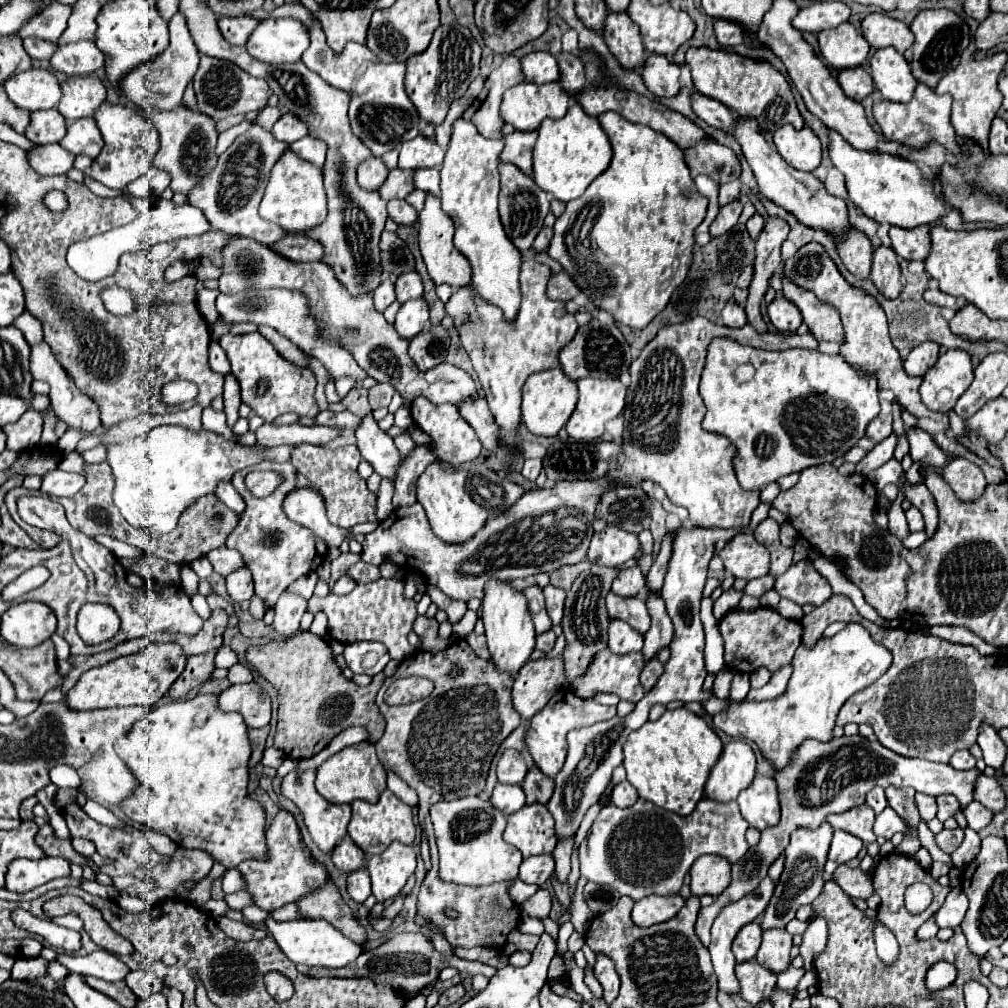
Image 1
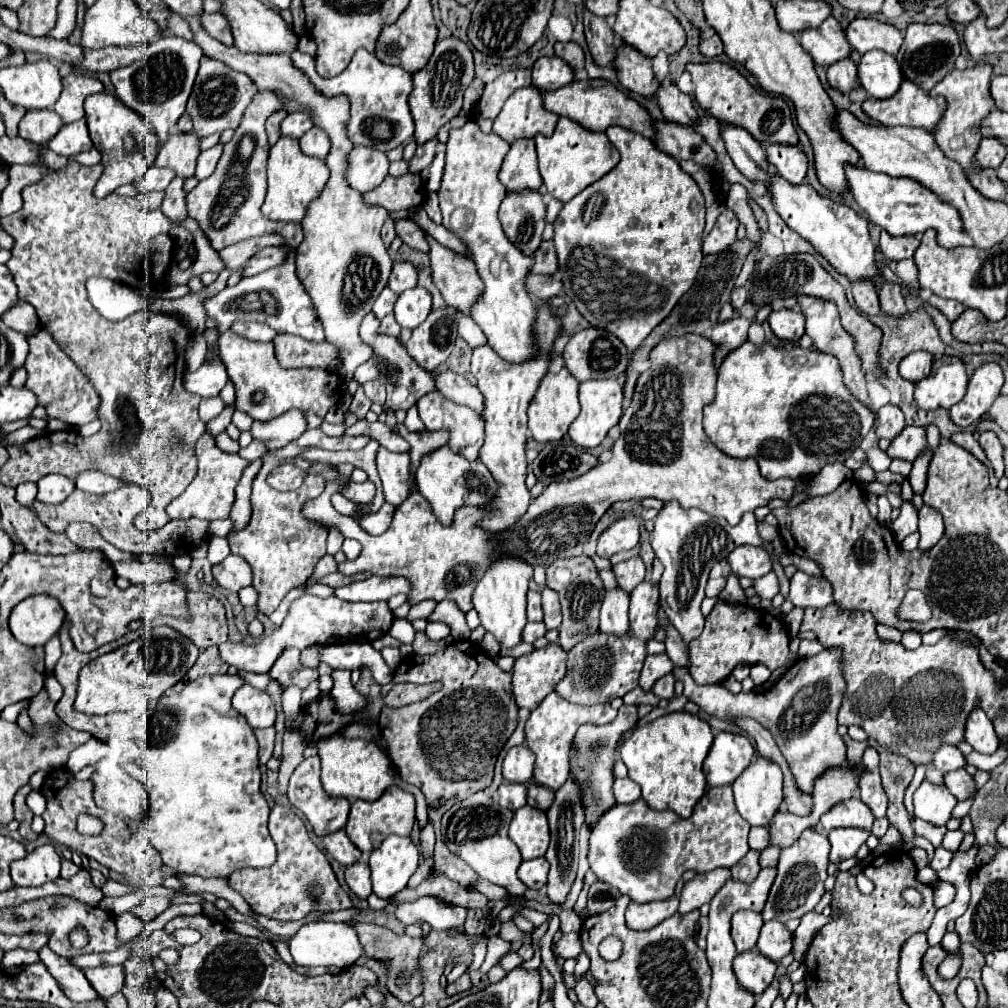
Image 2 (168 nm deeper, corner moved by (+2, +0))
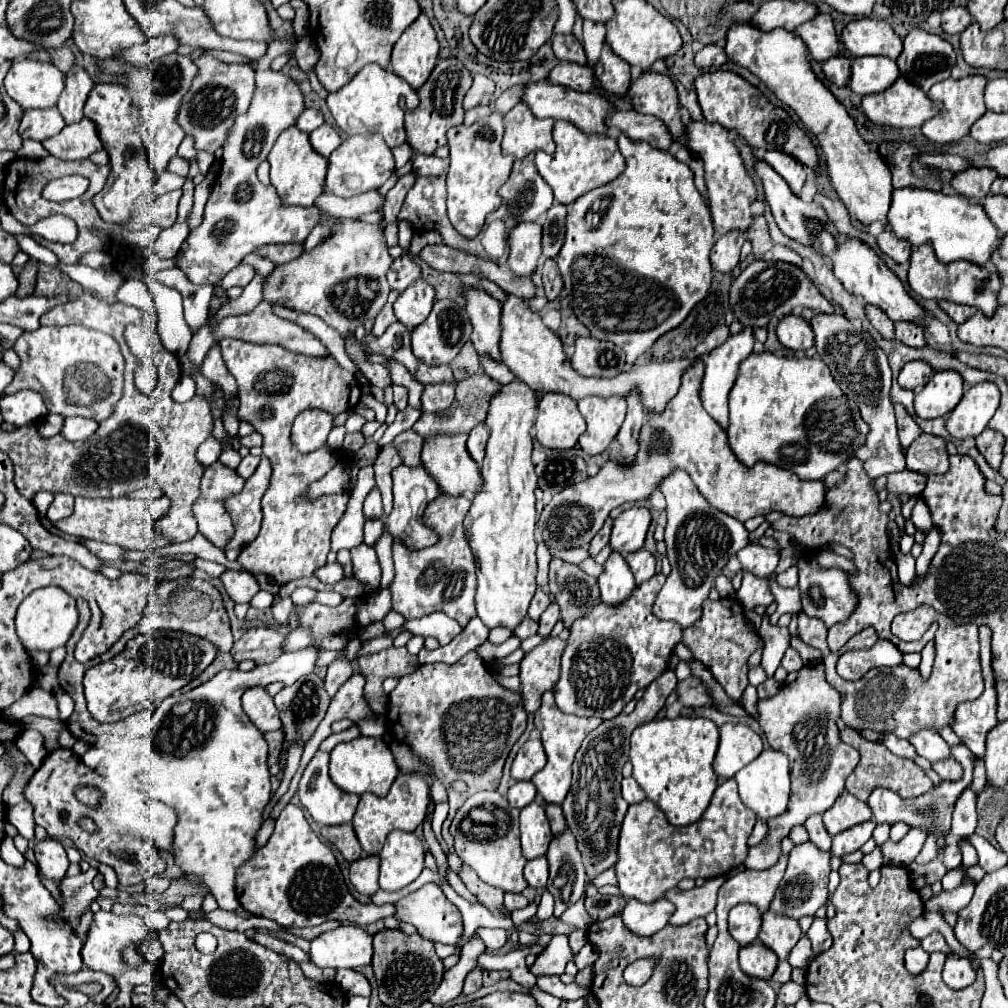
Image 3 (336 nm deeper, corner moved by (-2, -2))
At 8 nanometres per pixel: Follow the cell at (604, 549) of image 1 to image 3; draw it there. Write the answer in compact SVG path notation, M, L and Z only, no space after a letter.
M628 508L616 520L610 536L610 548L626 556L628 552L636 552L644 546L644 538L650 526L648 508Z

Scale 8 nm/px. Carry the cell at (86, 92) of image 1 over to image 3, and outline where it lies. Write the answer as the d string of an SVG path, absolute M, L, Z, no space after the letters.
M74 66L66 74L66 88L64 88L64 92L56 104L60 114L64 116L66 124L72 124L72 122L78 122L84 118L82 108L84 108L84 102L86 102L86 98L94 86L96 86L96 82L80 66Z

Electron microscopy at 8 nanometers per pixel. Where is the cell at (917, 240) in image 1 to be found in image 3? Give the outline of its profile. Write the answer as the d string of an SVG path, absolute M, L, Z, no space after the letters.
M888 230L882 232L882 234L876 238L876 242L878 242L878 248L880 248L886 256L890 256L894 262L906 264L906 262L910 260L912 244L908 244L906 240L896 238L892 232L888 232Z

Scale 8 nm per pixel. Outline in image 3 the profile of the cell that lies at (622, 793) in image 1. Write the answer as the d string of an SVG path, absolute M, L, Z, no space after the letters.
M624 778L622 780L622 796L628 804L636 804L636 802L642 802L646 798L644 790L638 786L638 782L634 778Z

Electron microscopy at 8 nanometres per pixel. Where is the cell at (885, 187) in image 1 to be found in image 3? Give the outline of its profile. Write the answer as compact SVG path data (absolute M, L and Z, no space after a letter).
M896 188L892 192L892 206L888 210L888 230L912 246L932 242L936 258L944 264L954 260L968 260L986 264L998 246L998 228L986 216L982 204L972 204L958 194L930 192L926 188Z

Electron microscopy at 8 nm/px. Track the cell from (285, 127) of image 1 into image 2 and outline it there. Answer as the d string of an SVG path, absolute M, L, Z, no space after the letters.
M292 112L282 120L282 134L284 136L292 136L292 138L300 138L308 128L312 128L314 122L310 118L310 114L306 112Z

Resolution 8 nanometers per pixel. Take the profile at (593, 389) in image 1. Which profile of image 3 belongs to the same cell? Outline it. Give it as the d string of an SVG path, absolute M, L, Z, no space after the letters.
M588 396L578 400L578 408L586 420L586 432L578 440L580 448L586 454L604 452L624 422L626 400L622 396Z

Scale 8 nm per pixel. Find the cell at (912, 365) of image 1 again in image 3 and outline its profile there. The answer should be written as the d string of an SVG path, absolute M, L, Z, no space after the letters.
M914 360L914 362L908 362L902 370L900 370L900 376L898 376L898 384L902 388L908 388L908 390L914 390L916 386L924 386L930 376L932 376L932 366L924 360Z

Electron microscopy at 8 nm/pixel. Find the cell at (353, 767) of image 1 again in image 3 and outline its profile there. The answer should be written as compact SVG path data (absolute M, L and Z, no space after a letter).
M360 736L356 740L336 744L336 748L330 752L330 778L344 792L352 792L358 796L362 796L364 792L386 796L396 776L398 776L398 766L394 762L388 744L382 738Z

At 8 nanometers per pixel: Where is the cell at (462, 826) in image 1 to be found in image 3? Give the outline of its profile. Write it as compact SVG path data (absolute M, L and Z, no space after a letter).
M478 792L466 800L450 824L454 850L460 860L470 866L486 884L504 892L522 892L528 886L522 876L526 858L520 852L518 814L520 810L512 808L508 800L498 792Z

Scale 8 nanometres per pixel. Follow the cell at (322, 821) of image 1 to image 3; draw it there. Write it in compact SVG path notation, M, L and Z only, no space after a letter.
M316 752L310 764L306 766L300 784L298 784L298 796L302 806L310 812L310 816L320 824L320 826L340 826L346 822L352 822L352 816L356 812L360 796L356 794L346 794L328 776L328 752Z

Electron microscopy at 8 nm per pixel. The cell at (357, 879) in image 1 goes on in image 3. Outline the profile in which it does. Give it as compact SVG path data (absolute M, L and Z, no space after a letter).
M364 856L350 864L350 882L352 886L366 896L374 896L378 890L378 856Z

